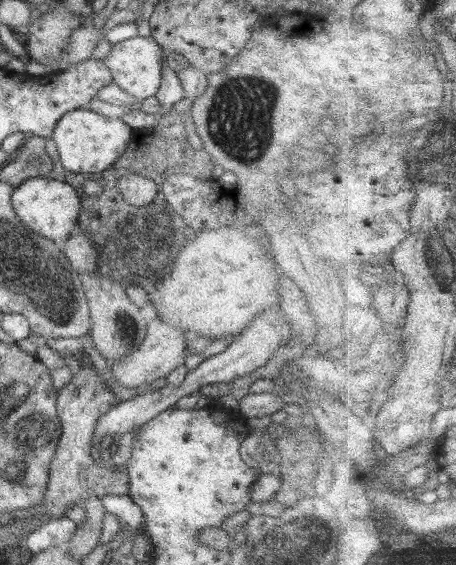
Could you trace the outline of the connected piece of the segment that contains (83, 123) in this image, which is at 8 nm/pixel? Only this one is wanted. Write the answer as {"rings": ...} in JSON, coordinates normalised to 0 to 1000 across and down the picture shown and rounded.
{"rings":[[[195,191],[160,193],[143,200],[125,216],[112,242],[121,250],[125,267],[140,294],[162,306],[211,308],[246,297],[274,271],[292,230],[268,209],[237,209]]]}

